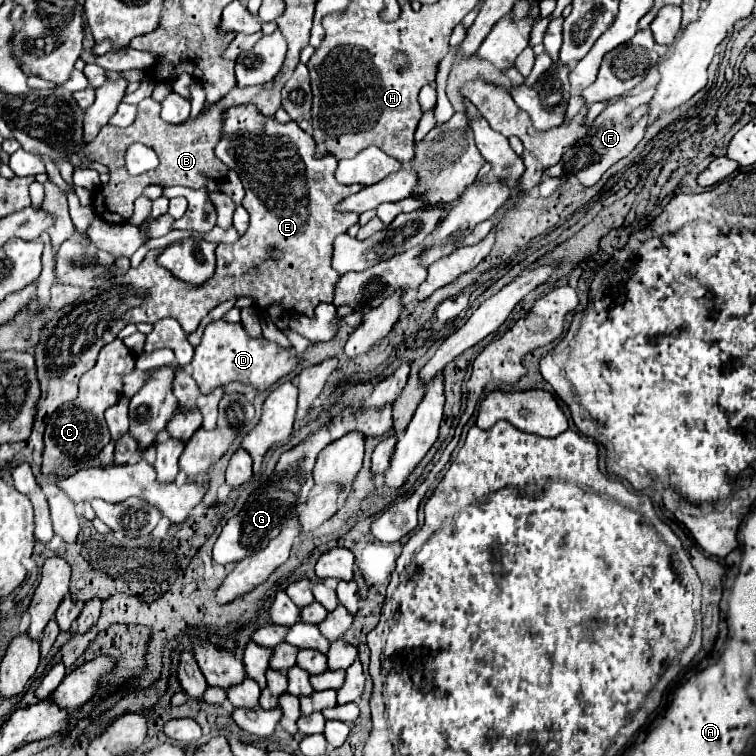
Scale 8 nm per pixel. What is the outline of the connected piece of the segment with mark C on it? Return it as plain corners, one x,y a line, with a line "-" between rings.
116,339
114,343
104,345
100,351
98,363
94,369
84,373
80,379
80,393
72,403
60,405
54,411
54,417
46,423
46,433
44,433
44,463
42,463
42,473
56,473
58,467
68,467
68,465
88,465
92,463
100,449
110,441
110,433
104,421
104,411
110,405
116,405
122,397
122,375
132,373
136,365
136,355
124,347
124,341

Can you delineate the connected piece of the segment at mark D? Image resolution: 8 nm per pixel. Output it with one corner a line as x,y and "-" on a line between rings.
224,319
212,321
202,337
202,343
194,351
194,359
190,363
192,367
192,377
202,389
202,393
210,393
218,385
228,385
232,381
242,381
254,385
258,391
268,389
274,385
278,379
286,377
288,373
294,371
298,365
298,359
294,353
282,349
280,345
260,337
260,339
250,339
244,331
242,325
226,323

